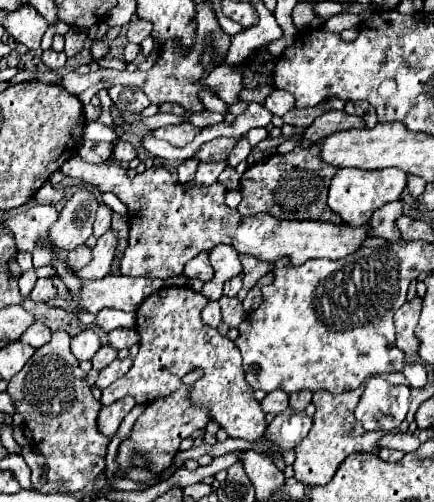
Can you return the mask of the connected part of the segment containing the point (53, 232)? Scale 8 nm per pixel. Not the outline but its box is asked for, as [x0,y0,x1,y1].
[48,187,100,251]

